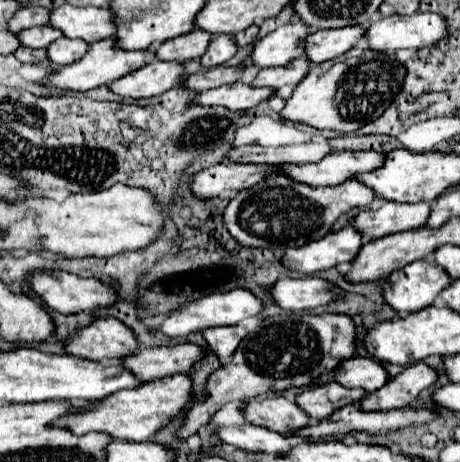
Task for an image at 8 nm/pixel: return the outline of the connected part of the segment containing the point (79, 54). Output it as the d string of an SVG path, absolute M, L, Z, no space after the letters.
M59 38L55 44L47 48L47 56L53 62L53 66L61 68L71 62L77 62L83 58L83 54L89 50L89 44L83 40L71 40L71 38Z

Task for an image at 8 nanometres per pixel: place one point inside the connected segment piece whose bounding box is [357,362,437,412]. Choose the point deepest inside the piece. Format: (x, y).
(401, 390)

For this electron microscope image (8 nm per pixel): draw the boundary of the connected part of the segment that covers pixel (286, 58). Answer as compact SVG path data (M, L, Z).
M293 18L289 24L279 26L265 38L257 40L251 56L243 64L255 64L259 68L283 66L301 56L301 46L309 34L309 26L301 18Z

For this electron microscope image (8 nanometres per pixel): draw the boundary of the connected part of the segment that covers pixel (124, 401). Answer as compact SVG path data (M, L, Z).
M173 374L167 378L143 382L137 388L119 390L103 400L93 400L81 412L65 414L55 420L55 426L67 426L73 434L87 434L87 432L105 432L115 440L125 442L145 442L151 440L153 434L171 422L175 414L179 414L191 400L191 380L185 374Z

